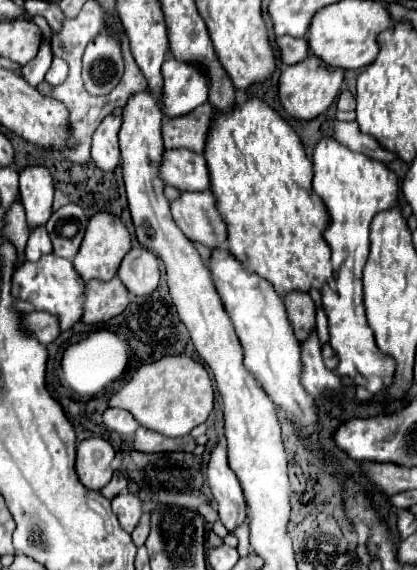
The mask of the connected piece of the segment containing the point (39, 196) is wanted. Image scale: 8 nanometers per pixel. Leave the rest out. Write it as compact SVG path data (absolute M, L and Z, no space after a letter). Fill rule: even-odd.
M27 166L21 170L21 202L31 228L43 226L51 216L53 178L45 166Z

